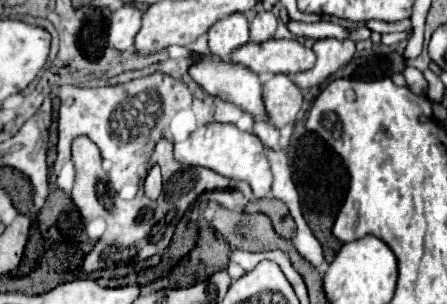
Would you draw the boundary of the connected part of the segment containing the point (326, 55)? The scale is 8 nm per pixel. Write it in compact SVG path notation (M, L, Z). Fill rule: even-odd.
M323 38L323 40L315 42L313 52L317 54L315 66L307 72L297 72L293 76L293 82L303 90L323 84L331 74L335 74L345 64L349 64L355 54L355 42L353 40Z

